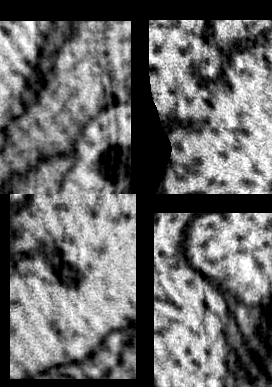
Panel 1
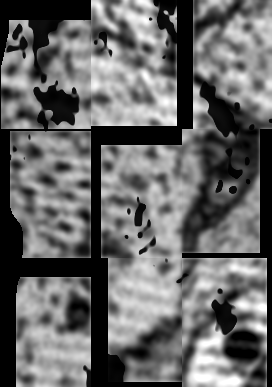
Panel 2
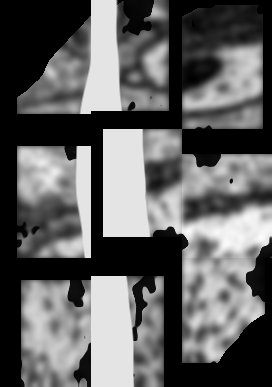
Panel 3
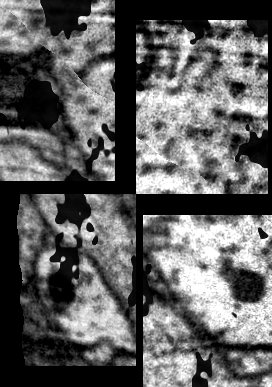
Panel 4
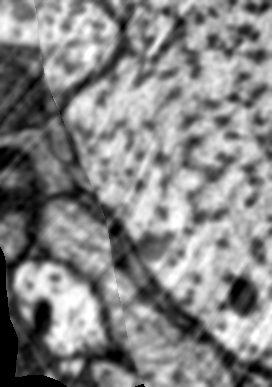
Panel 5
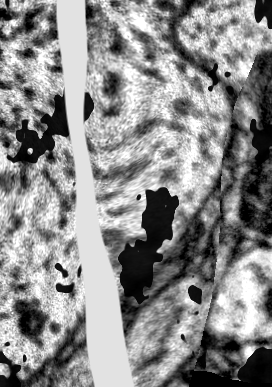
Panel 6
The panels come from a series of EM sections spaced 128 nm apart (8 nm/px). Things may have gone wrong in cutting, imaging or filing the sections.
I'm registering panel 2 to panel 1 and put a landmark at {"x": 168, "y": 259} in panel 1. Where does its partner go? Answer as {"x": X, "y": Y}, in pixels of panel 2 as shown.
{"x": 152, "y": 54}

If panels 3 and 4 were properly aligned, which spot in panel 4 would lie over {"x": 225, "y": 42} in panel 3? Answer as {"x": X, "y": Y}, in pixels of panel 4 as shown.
{"x": 49, "y": 315}

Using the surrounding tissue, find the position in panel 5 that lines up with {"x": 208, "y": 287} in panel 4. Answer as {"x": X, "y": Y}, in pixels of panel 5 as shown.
{"x": 205, "y": 292}

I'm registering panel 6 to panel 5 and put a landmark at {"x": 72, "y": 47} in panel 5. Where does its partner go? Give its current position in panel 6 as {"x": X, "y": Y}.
{"x": 216, "y": 44}

